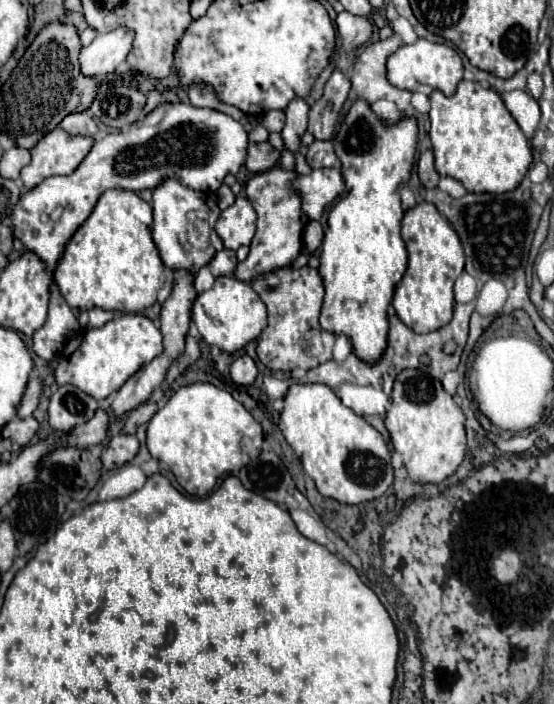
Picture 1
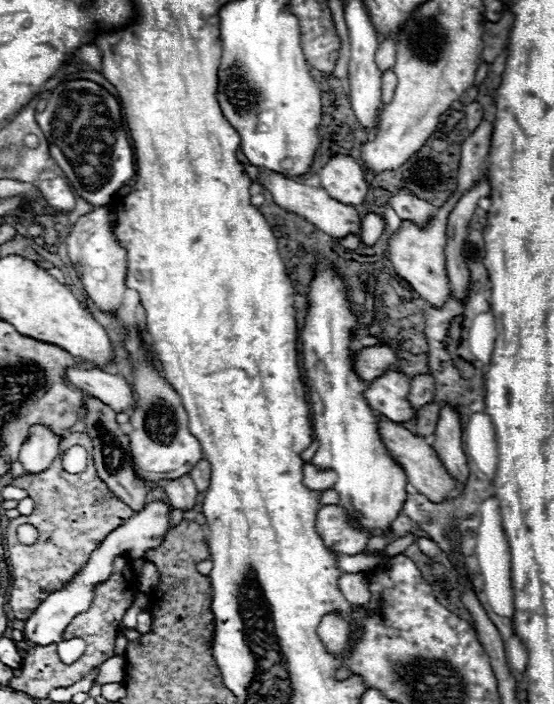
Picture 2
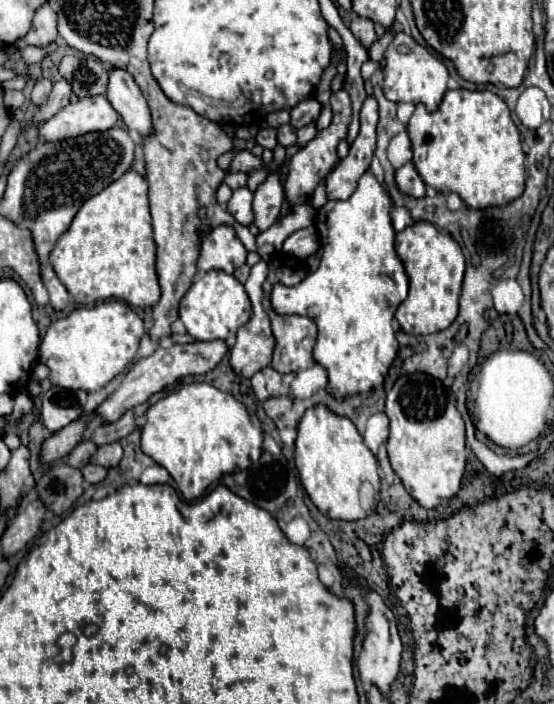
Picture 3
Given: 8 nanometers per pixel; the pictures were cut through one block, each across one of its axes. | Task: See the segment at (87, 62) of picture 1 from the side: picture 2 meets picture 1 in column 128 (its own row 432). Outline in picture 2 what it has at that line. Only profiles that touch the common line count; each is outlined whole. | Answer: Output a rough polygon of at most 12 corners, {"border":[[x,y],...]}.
{"border":[[32,426],[18,460],[28,474],[44,472],[58,456],[60,438]]}

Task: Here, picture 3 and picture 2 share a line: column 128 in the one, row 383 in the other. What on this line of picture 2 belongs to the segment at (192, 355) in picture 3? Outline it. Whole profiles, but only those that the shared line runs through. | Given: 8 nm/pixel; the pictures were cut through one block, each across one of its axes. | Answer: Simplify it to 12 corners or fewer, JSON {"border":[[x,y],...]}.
{"border":[[386,370],[364,390],[372,410],[408,422],[410,380]]}

